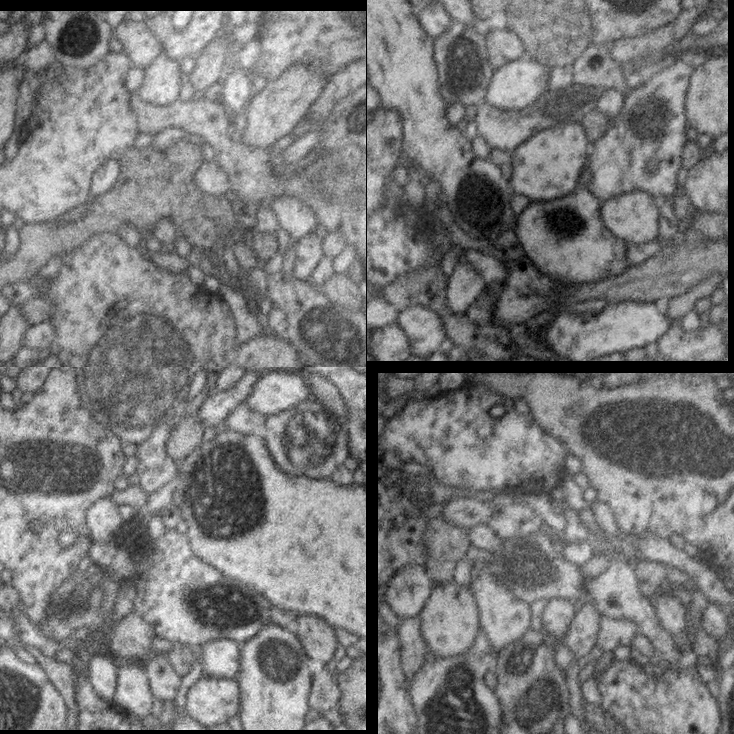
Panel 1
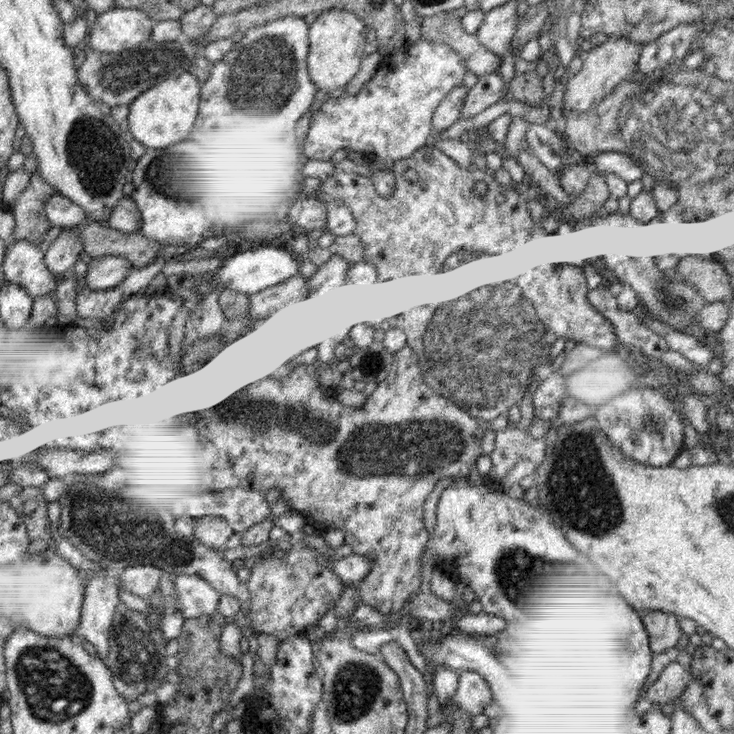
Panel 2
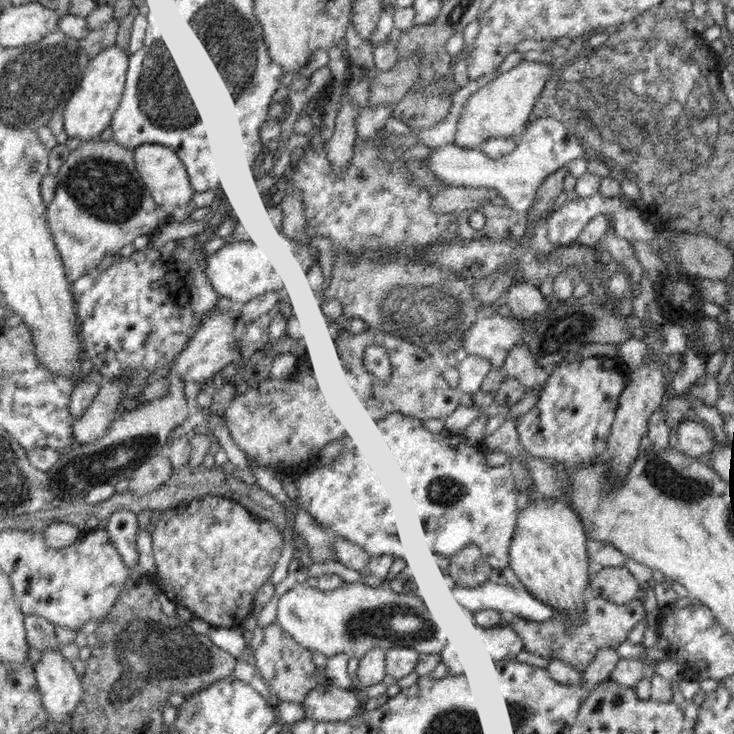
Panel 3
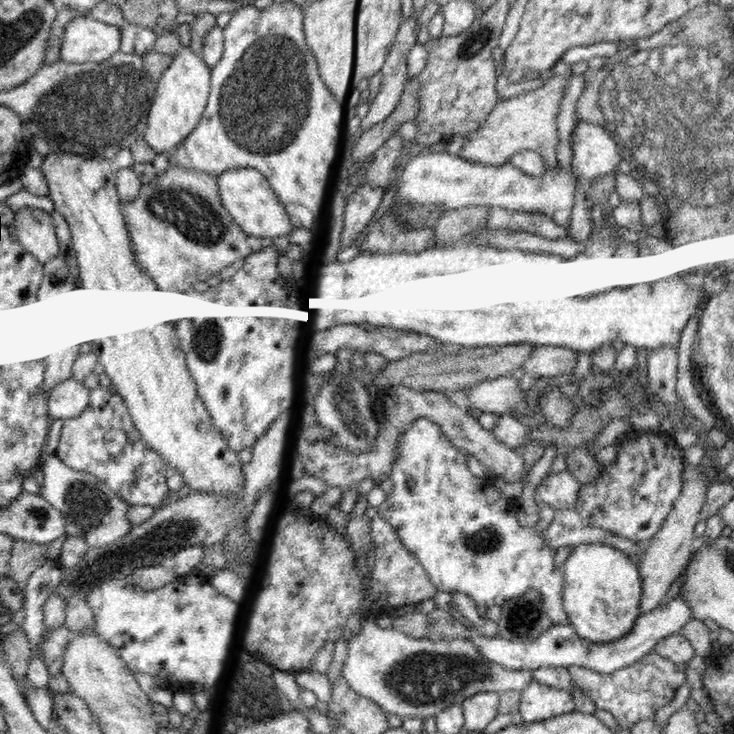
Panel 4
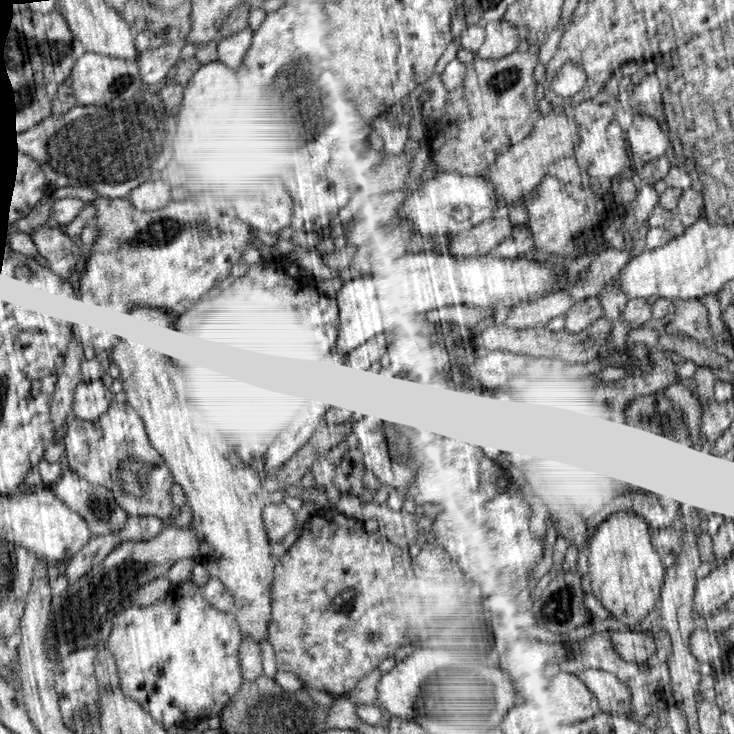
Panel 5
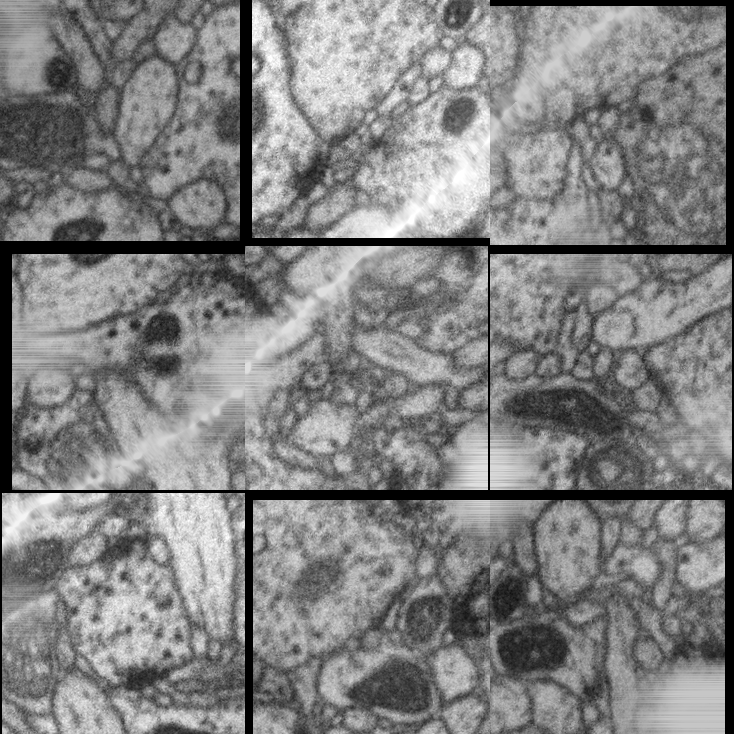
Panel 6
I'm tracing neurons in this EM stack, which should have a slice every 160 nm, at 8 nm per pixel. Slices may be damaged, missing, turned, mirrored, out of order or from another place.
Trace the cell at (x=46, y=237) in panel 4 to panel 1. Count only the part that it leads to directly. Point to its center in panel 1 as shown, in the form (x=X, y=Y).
(x=425, y=330)

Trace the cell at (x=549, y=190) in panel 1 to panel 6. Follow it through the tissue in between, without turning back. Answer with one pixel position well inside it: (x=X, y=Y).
(x=147, y=103)

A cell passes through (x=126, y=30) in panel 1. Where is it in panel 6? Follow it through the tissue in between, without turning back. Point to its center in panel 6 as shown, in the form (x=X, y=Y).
(x=490, y=47)

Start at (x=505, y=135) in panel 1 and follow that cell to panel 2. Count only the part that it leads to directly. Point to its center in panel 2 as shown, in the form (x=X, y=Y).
(x=116, y=80)

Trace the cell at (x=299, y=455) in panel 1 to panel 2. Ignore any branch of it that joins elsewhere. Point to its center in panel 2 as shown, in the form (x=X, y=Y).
(x=642, y=423)

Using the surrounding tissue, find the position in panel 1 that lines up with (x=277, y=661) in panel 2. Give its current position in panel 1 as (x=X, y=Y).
(x=683, y=691)

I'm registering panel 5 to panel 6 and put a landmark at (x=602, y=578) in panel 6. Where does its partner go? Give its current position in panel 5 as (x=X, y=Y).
(x=661, y=574)

